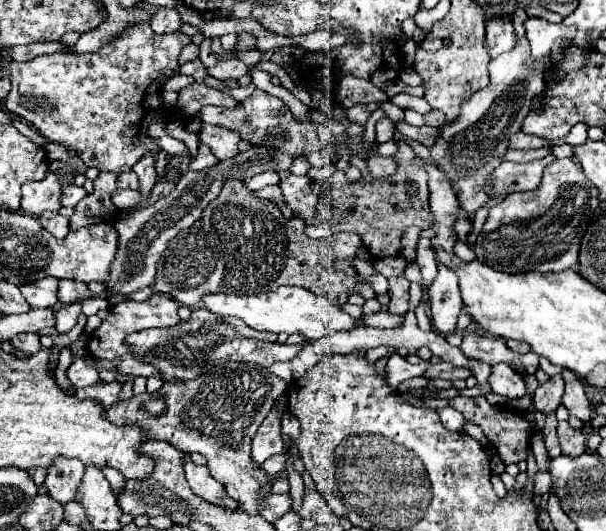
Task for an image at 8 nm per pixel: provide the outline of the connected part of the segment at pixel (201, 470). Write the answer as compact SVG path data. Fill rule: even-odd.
M185 453L185 475L187 475L187 481L191 485L191 491L195 495L199 495L201 499L213 503L213 505L219 505L219 507L225 507L225 509L239 509L235 499L231 499L227 495L227 491L223 489L223 485L219 481L215 481L209 473L209 469L205 465L195 465L191 459L189 459L189 453Z

